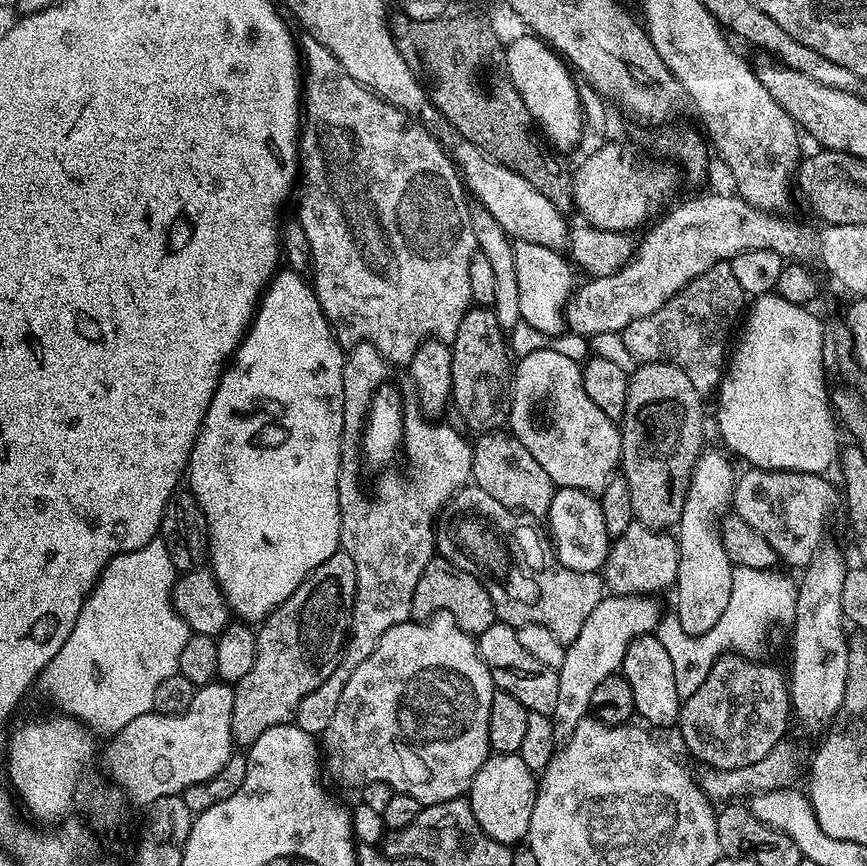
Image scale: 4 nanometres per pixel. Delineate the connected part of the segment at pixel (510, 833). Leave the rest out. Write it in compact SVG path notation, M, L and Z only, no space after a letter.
M492 754L478 770L478 774L474 774L466 799L472 805L474 818L478 818L478 826L482 826L486 835L492 840L515 846L527 837L537 787L537 777L530 770L530 766L522 762L519 754Z

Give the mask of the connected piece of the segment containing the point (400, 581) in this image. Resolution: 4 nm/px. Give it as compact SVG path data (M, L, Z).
M367 342L363 344L356 344L354 347L347 349L345 358L344 358L344 369L342 370L342 386L344 387L344 433L342 434L342 438L340 439L340 473L338 474L338 506L340 507L340 548L346 554L350 554L350 559L354 561L354 570L356 571L356 597L354 598L354 606L352 607L352 622L350 625L350 631L348 634L347 641L344 645L344 651L340 653L340 660L334 666L334 674L330 674L330 678L326 678L326 682L322 682L320 686L315 688L314 690L310 690L310 694L306 694L306 698L302 698L302 702L298 706L298 710L296 711L295 724L298 725L302 730L306 730L306 734L310 734L314 737L319 737L326 730L326 726L330 726L330 718L334 718L334 709L338 706L338 701L342 699L342 690L346 690L346 682L350 682L350 674L354 674L354 670L358 670L358 666L362 666L362 662L366 662L366 658L370 658L370 654L374 654L374 650L378 646L378 642L382 642L382 634L386 634L386 630L390 630L394 626L398 626L399 624L406 624L412 620L412 599L414 598L414 586L418 586L418 578L422 578L422 570L426 570L426 562L430 562L434 553L436 552L436 529L434 527L434 521L440 511L441 508L444 507L445 504L448 503L449 500L452 499L453 496L456 495L457 492L460 491L461 488L465 487L472 480L472 444L470 440L467 440L466 437L463 436L460 432L455 432L454 429L451 428L448 424L436 424L440 422L433 422L429 417L424 415L424 411L420 409L420 399L418 398L418 394L416 393L416 387L414 386L414 382L410 379L404 378L401 379L402 382L398 384L399 393L402 397L402 409L404 415L404 423L402 425L402 452L403 455L408 455L408 477L404 476L380 476L376 480L376 485L372 488L372 493L369 496L364 496L364 488L360 485L360 464L362 460L362 456L360 453L360 437L362 435L362 429L364 427L364 417L368 415L368 402L372 399L373 392L376 391L377 388L380 387L381 384L385 383L386 376L384 376L384 368L386 369L386 361L384 359L383 354L377 350L373 344L369 344Z

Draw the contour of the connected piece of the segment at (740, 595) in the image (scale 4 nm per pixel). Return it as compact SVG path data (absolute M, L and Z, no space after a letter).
M739 566L732 569L730 600L721 618L704 634L690 636L683 632L679 620L674 614L668 614L657 624L655 635L658 642L670 657L674 666L674 686L678 686L681 698L694 694L698 686L712 669L712 664L725 654L739 654L749 658L764 644L768 636L768 627L775 620L791 621L796 614L796 588L776 570L750 570Z

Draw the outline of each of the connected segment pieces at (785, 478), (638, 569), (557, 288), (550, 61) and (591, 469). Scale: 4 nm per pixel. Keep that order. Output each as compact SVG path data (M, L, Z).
M749 467L748 472L740 472L735 481L732 505L735 515L746 522L758 532L770 544L781 561L788 564L804 566L812 560L813 556L825 543L824 527L828 524L828 515L836 508L836 496L838 500L838 488L830 481L824 480L823 475L815 472L767 472L761 468Z
M634 522L611 541L602 569L602 579L607 591L618 596L660 594L656 592L663 588L671 589L675 585L678 562L679 546L675 535Z
M519 242L513 247L513 252L514 270L518 272L521 321L544 336L556 336L560 331L563 333L566 328L566 309L574 291L573 269L569 261L560 252L554 252L546 246L534 246L534 242Z
M523 35L518 37L512 45L507 45L508 76L514 82L518 94L522 94L522 102L526 102L526 110L530 110L532 119L542 133L543 139L557 153L568 152L571 148L573 151L580 143L581 132L585 124L577 81L572 81L573 73L565 61L553 52L539 36Z
M536 348L520 361L515 361L510 385L510 403L506 420L512 435L534 454L534 462L550 474L552 483L562 488L581 488L583 492L599 494L608 485L610 477L620 468L620 430L617 421L606 418L586 395L582 386L582 368L572 356L556 348Z

